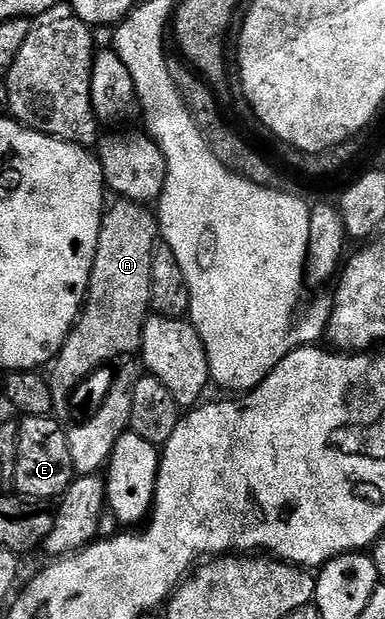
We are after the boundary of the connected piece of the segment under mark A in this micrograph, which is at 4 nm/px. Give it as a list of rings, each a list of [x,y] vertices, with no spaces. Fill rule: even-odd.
[[[124,199],[114,200],[106,208],[101,218],[99,243],[93,260],[93,270],[89,276],[89,291],[85,294],[85,304],[80,317],[65,346],[58,351],[51,362],[53,374],[47,380],[53,396],[53,408],[60,411],[69,401],[69,396],[77,389],[80,381],[85,381],[104,361],[113,361],[116,357],[136,354],[141,348],[145,318],[150,316],[153,296],[151,295],[151,263],[159,245],[159,226],[154,210],[144,204]]]

